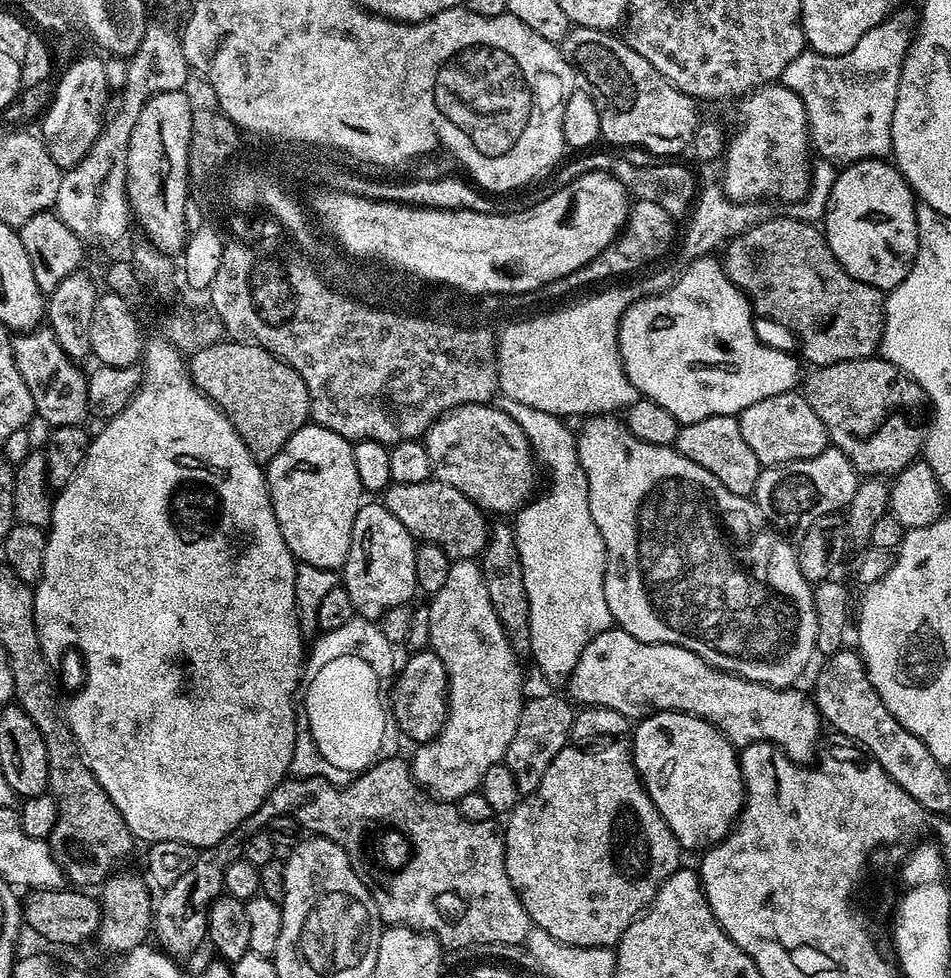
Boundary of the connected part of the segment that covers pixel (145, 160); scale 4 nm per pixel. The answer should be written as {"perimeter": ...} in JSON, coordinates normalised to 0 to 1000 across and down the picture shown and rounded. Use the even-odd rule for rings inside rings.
{"perimeter":[[[197,93],[166,96],[149,108],[149,117],[145,117],[145,125],[141,129],[141,137],[137,137],[137,153],[132,162],[132,194],[135,195],[135,212],[138,220],[147,228],[152,237],[155,248],[161,249],[166,257],[174,260],[192,259],[195,248],[200,240],[196,231],[196,209],[200,203],[200,187],[198,181],[198,158],[202,143],[202,117],[204,106],[198,103]]]}

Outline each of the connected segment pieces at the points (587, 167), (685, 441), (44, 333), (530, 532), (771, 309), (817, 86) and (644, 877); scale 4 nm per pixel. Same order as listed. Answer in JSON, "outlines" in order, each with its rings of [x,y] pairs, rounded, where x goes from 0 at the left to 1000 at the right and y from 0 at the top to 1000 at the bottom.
{"outlines":[[[[624,154],[621,157],[610,157],[605,162],[598,163],[597,166],[601,169],[601,172],[597,172],[597,176],[591,176],[585,172],[583,179],[585,179],[585,188],[587,191],[594,192],[599,186],[612,182],[612,178],[636,176],[646,182],[650,182],[650,186],[657,188],[661,197],[669,204],[689,207],[691,211],[696,211],[696,215],[700,215],[700,219],[705,219],[708,223],[719,223],[727,218],[730,212],[730,206],[734,200],[734,187],[732,188],[727,174],[721,169],[698,168],[702,166],[686,166],[690,168],[677,169],[664,168],[656,160],[638,160],[635,155],[626,155]]],[[[748,425],[738,427],[738,431],[720,434],[716,437],[713,448],[709,455],[712,462],[715,462],[726,472],[738,476],[738,481],[747,481],[768,505],[790,508],[797,497],[797,489],[801,475],[793,460],[789,460],[784,448],[780,448],[780,436],[773,425]]],[[[39,333],[32,339],[23,339],[13,344],[13,361],[19,374],[19,382],[23,382],[23,391],[27,391],[27,399],[32,399],[32,407],[36,407],[38,424],[50,433],[52,439],[65,436],[85,436],[88,428],[94,428],[90,395],[93,385],[89,377],[81,369],[75,368],[61,354],[61,346],[57,346],[54,335]]],[[[531,404],[525,406],[524,416],[549,438],[549,444],[553,444],[553,448],[559,453],[559,460],[571,482],[572,479],[576,482],[576,500],[573,503],[571,500],[542,525],[540,539],[545,571],[549,575],[549,591],[553,595],[553,607],[557,611],[557,671],[564,674],[569,689],[578,698],[592,700],[600,691],[612,665],[616,665],[626,650],[645,641],[646,635],[641,620],[637,620],[635,602],[639,563],[620,526],[618,490],[608,466],[607,443],[600,442],[590,426],[538,410]]],[[[832,219],[815,221],[785,233],[779,241],[773,241],[764,247],[759,269],[768,288],[781,297],[796,324],[804,323],[830,335],[841,347],[841,356],[846,364],[844,367],[850,367],[851,373],[865,374],[920,365],[925,359],[925,347],[930,340],[931,300],[890,280],[866,246],[865,236],[857,228],[839,225]]],[[[935,18],[930,24],[919,27],[906,39],[902,39],[902,47],[884,57],[865,57],[853,51],[846,51],[826,67],[822,79],[825,90],[835,92],[839,100],[843,100],[843,108],[848,108],[848,121],[852,132],[852,147],[863,155],[871,166],[899,166],[930,162],[938,154],[938,122],[940,121],[940,104],[944,104],[944,84],[946,69],[955,55],[957,33],[942,21]]],[[[656,759],[636,761],[639,761],[636,765],[627,765],[624,769],[614,769],[618,767],[610,763],[592,765],[587,771],[587,775],[583,775],[583,779],[578,779],[578,787],[574,787],[574,791],[570,791],[570,800],[566,800],[566,808],[550,815],[543,827],[533,831],[534,848],[531,846],[528,851],[532,894],[536,898],[536,906],[540,906],[553,935],[558,939],[560,946],[574,951],[574,955],[578,955],[578,959],[587,959],[587,963],[595,963],[599,967],[644,969],[651,965],[656,952],[668,943],[670,937],[680,929],[692,914],[692,910],[700,902],[700,898],[705,898],[705,894],[709,894],[717,883],[715,862],[711,860],[705,845],[700,845],[696,832],[688,824],[686,815],[682,814],[682,807],[679,805],[672,786],[669,785],[669,780],[665,777],[664,764]]]]}

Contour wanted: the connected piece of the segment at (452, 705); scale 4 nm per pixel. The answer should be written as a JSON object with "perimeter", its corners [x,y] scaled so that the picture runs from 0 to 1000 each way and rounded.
{"perimeter":[[[476,573],[473,579],[473,588],[469,591],[469,599],[465,599],[465,603],[461,603],[453,610],[454,618],[449,619],[450,635],[452,636],[452,652],[450,657],[453,666],[461,669],[461,673],[465,673],[465,677],[469,681],[469,689],[471,690],[471,733],[467,739],[467,745],[457,753],[451,761],[443,761],[436,766],[437,774],[432,774],[431,784],[433,794],[437,797],[437,801],[445,804],[460,818],[468,820],[478,820],[486,816],[486,812],[494,812],[504,807],[507,796],[511,791],[511,787],[515,787],[515,783],[527,780],[532,771],[532,763],[536,759],[536,755],[540,755],[540,746],[545,742],[545,734],[547,727],[551,725],[553,709],[551,709],[551,691],[547,688],[547,679],[545,669],[538,664],[538,657],[532,652],[532,648],[528,644],[528,636],[524,636],[524,628],[519,628],[519,620],[515,620],[515,607],[511,607],[511,595],[507,591],[507,583],[501,573]]]}

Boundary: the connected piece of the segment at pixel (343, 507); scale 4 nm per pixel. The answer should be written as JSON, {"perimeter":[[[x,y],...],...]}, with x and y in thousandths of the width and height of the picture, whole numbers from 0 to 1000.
{"perimeter":[[[325,431],[309,443],[288,469],[281,471],[280,490],[288,530],[292,530],[297,550],[312,574],[361,582],[368,566],[372,530],[376,530],[381,514],[370,454],[351,440]]]}

